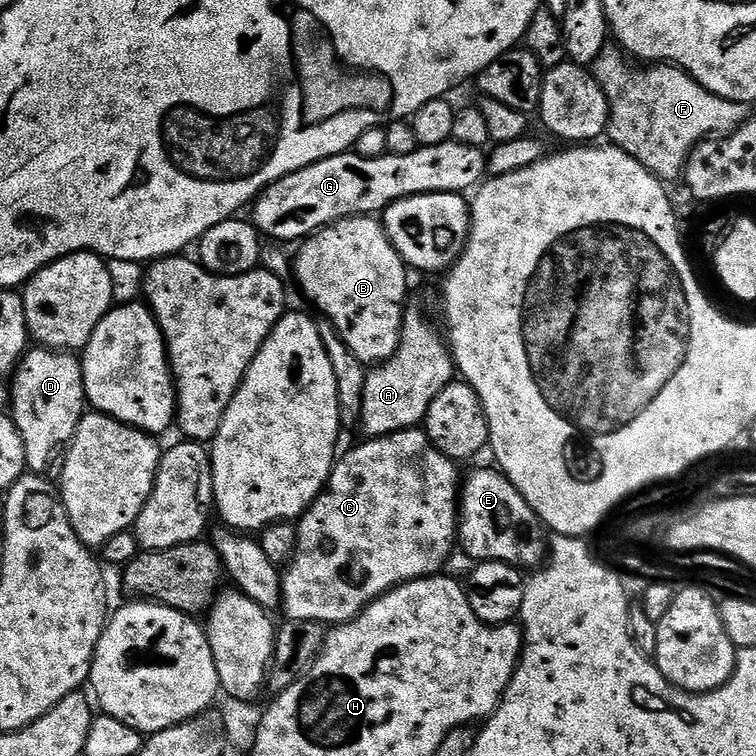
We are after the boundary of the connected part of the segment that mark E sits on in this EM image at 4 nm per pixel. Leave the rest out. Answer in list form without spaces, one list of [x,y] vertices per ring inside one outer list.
[[[480,468],[463,477],[462,503],[458,508],[458,544],[461,549],[464,547],[472,562],[497,560],[524,570],[535,569],[539,565],[536,563],[546,556],[543,531],[545,529],[526,498],[518,494],[503,472]]]

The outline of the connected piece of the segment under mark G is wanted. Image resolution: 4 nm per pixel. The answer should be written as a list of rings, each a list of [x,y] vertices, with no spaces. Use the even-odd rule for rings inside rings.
[[[454,139],[442,142],[438,146],[422,146],[418,150],[414,150],[414,154],[402,154],[401,156],[390,156],[385,154],[378,158],[362,158],[361,156],[357,156],[355,151],[349,150],[347,152],[340,152],[337,156],[331,156],[325,160],[314,162],[310,166],[306,166],[294,174],[288,174],[286,178],[278,178],[278,182],[274,182],[270,187],[265,188],[264,191],[256,197],[250,208],[250,213],[252,212],[250,220],[251,223],[255,225],[257,231],[265,237],[268,235],[273,236],[276,240],[296,240],[295,242],[303,242],[307,240],[309,236],[313,236],[315,232],[319,232],[320,229],[328,227],[329,224],[336,224],[340,220],[349,220],[351,216],[372,216],[373,214],[383,213],[384,209],[389,208],[393,202],[396,200],[405,200],[407,196],[425,196],[431,192],[467,193],[467,188],[469,188],[469,190],[475,189],[477,185],[485,179],[487,171],[488,157],[485,149],[459,144],[459,142]]]

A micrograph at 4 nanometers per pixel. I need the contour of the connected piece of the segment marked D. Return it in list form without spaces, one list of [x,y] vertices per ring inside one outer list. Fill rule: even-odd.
[[[32,346],[20,357],[16,371],[10,380],[12,421],[22,434],[22,442],[26,450],[27,471],[32,474],[48,474],[52,467],[57,467],[62,453],[72,443],[78,430],[80,417],[85,415],[86,401],[84,399],[84,370],[79,359],[64,350],[53,350],[43,346]]]

